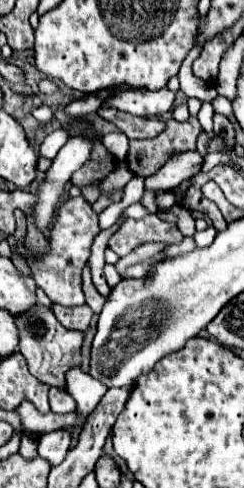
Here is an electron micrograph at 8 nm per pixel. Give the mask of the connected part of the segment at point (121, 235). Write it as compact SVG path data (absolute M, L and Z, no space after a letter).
M145 215L143 219L127 219L117 233L111 235L107 247L117 255L131 253L137 245L147 241L163 241L163 243L179 243L183 235L177 231L173 223L159 219L157 215Z

